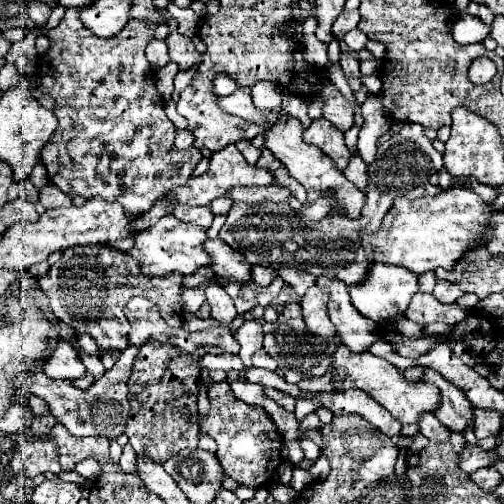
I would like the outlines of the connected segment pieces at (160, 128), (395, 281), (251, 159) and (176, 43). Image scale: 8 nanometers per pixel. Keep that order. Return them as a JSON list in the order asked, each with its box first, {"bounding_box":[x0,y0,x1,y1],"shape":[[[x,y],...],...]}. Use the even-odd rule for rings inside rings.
[{"bounding_box":[35,8,203,216],"shape":[[[65,8],[65,14],[63,14],[59,26],[55,26],[53,30],[49,30],[49,34],[47,34],[47,38],[49,38],[49,42],[51,42],[47,54],[41,56],[39,62],[37,62],[37,78],[39,78],[39,82],[37,82],[37,86],[35,86],[35,96],[39,96],[39,94],[49,94],[49,96],[53,96],[53,98],[57,100],[55,116],[57,116],[57,120],[59,120],[59,126],[57,126],[57,130],[51,134],[51,138],[47,140],[47,144],[45,144],[43,150],[41,150],[41,160],[43,160],[45,166],[47,166],[47,176],[49,176],[49,180],[51,180],[59,190],[63,190],[65,194],[69,194],[71,198],[75,198],[75,196],[85,196],[87,200],[91,200],[91,198],[97,198],[97,196],[99,196],[99,198],[103,198],[103,200],[107,200],[107,202],[119,202],[119,204],[123,206],[123,210],[125,210],[127,216],[141,216],[141,214],[145,214],[145,212],[153,206],[155,200],[163,198],[163,196],[165,196],[167,192],[171,192],[175,186],[185,186],[185,182],[189,180],[193,168],[195,168],[197,162],[203,158],[201,150],[195,148],[195,146],[191,146],[191,148],[187,148],[187,150],[179,150],[179,148],[175,146],[175,134],[177,134],[177,132],[175,132],[175,126],[173,126],[173,122],[165,116],[165,108],[161,108],[161,96],[159,96],[159,92],[157,92],[157,88],[155,88],[155,84],[153,84],[153,70],[151,70],[151,66],[149,66],[149,62],[147,62],[147,58],[145,58],[145,48],[147,48],[149,40],[153,40],[153,28],[155,28],[155,26],[157,26],[157,24],[153,24],[153,22],[129,20],[129,24],[127,24],[115,38],[103,40],[103,38],[95,38],[95,36],[81,24],[81,20],[75,18],[75,8]]]},{"bounding_box":[349,262,417,322],"shape":[[[373,262],[367,270],[367,278],[363,278],[363,282],[359,282],[357,286],[349,288],[351,294],[351,302],[353,306],[367,318],[375,320],[375,322],[383,322],[389,318],[395,318],[399,314],[405,312],[405,308],[409,306],[411,294],[415,294],[417,288],[417,276],[405,268],[399,266],[387,266],[387,264],[379,264]]]},{"bounding_box":[235,140,261,164],"shape":[[[247,140],[245,142],[237,142],[235,146],[239,146],[241,154],[247,158],[249,164],[255,164],[259,160],[259,156],[261,156],[261,150],[255,148],[255,146],[251,146],[251,142],[247,142]]]},{"bounding_box":[155,8,201,70],"shape":[[[155,8],[155,12],[157,12],[159,16],[163,16],[163,20],[165,20],[167,26],[169,26],[169,36],[165,38],[165,44],[169,46],[169,56],[171,56],[171,60],[177,62],[181,70],[187,70],[187,68],[191,68],[191,66],[201,64],[201,54],[199,54],[197,50],[193,50],[191,38],[187,38],[187,36],[183,36],[183,34],[179,32],[177,20],[175,20],[165,8]]]}]

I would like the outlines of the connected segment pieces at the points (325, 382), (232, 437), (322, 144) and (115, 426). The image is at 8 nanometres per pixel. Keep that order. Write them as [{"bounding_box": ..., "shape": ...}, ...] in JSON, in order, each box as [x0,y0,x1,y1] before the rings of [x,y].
[{"bounding_box":[299,346,439,424],"shape":[[[337,346],[337,352],[333,354],[333,364],[327,374],[319,378],[307,378],[299,384],[301,390],[311,390],[311,392],[345,392],[349,388],[359,388],[371,394],[379,404],[383,404],[389,414],[399,420],[401,424],[417,422],[421,412],[433,412],[439,406],[439,390],[431,384],[411,384],[403,380],[403,374],[389,364],[383,358],[373,356],[371,352],[365,354],[353,354],[345,346]]]},{"bounding_box":[199,382,283,488],"shape":[[[219,382],[209,388],[209,402],[211,408],[207,416],[199,420],[199,426],[201,432],[209,434],[217,442],[217,458],[225,474],[249,488],[257,488],[263,486],[265,482],[271,482],[275,470],[283,462],[281,458],[283,438],[275,422],[269,418],[269,414],[259,406],[249,406],[239,398],[235,398],[227,382]]]},{"bounding_box":[303,118,351,170],"shape":[[[315,118],[311,126],[303,132],[303,140],[321,148],[339,170],[347,168],[351,150],[345,144],[345,132],[335,130],[335,126],[331,126],[331,122],[327,122],[325,118]]]},{"bounding_box":[15,346,139,440],"shape":[[[129,346],[125,352],[121,352],[115,366],[111,370],[107,370],[89,390],[77,390],[71,386],[69,380],[53,380],[53,378],[47,378],[43,372],[21,374],[15,380],[15,384],[29,388],[29,392],[35,396],[45,398],[51,408],[51,414],[71,434],[75,434],[75,436],[107,436],[109,440],[113,440],[119,434],[123,434],[123,430],[125,430],[125,418],[129,414],[127,380],[131,376],[131,366],[133,366],[135,354],[139,354],[139,346]]]}]

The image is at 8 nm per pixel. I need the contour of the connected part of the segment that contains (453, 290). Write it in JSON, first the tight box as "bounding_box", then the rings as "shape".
{"bounding_box":[433,280,463,304],"shape":[[[437,280],[435,284],[435,290],[433,290],[433,296],[443,302],[443,304],[453,304],[457,298],[463,296],[463,290],[453,284],[453,282],[447,282],[447,280]]]}

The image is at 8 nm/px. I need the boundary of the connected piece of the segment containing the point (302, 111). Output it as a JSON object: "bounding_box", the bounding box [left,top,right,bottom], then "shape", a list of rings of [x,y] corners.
{"bounding_box":[281,94,311,128],"shape":[[[283,94],[283,104],[281,104],[281,110],[287,114],[287,116],[293,116],[293,118],[299,118],[303,128],[309,126],[311,118],[307,114],[307,104],[299,98],[299,96],[293,96],[293,94]]]}

